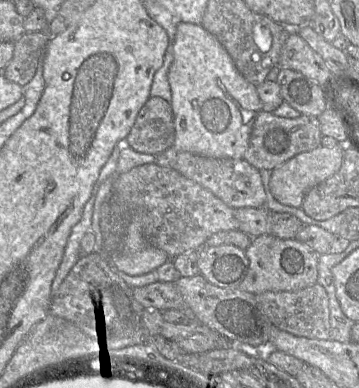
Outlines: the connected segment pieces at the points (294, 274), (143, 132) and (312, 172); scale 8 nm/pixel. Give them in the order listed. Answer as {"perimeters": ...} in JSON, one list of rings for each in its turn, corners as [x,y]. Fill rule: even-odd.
{"perimeters":[[[[264,234],[254,237],[245,250],[249,260],[249,270],[238,289],[258,295],[263,292],[292,292],[317,283],[318,258],[312,248],[296,239],[281,239]]],[[[150,97],[140,109],[126,143],[135,151],[158,155],[173,146],[174,113],[162,97]]],[[[339,143],[333,147],[320,145],[314,150],[296,155],[274,168],[269,181],[269,189],[273,197],[283,205],[301,207],[309,190],[333,176],[340,169],[343,151],[343,147]]]]}

